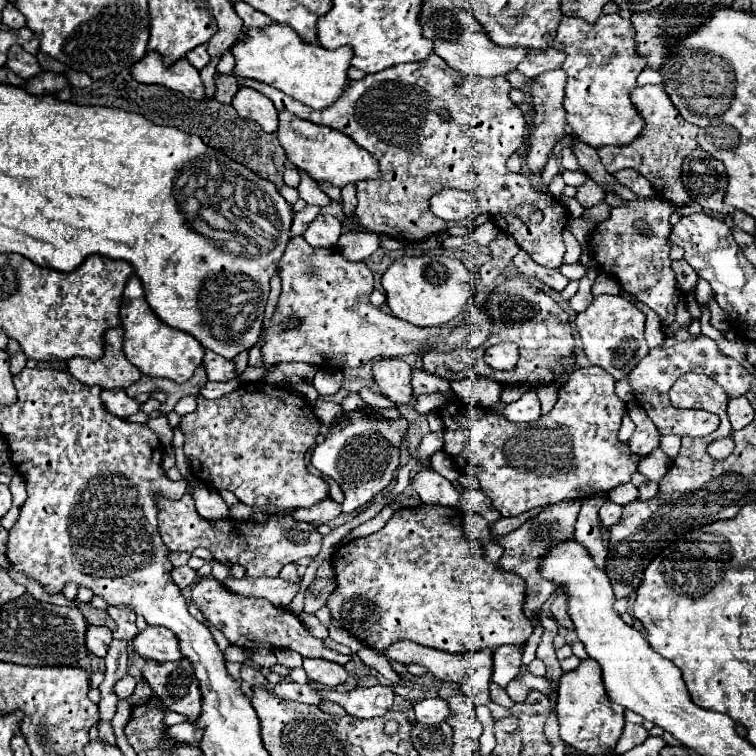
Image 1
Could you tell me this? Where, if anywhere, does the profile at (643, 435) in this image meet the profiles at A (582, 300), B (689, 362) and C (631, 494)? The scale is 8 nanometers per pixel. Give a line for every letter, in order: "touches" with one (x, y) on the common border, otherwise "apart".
A: apart
B: touches (648, 417)
C: apart

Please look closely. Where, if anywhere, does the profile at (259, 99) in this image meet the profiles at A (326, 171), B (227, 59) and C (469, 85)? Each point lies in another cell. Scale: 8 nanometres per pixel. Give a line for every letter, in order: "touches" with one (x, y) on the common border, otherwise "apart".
A: touches (278, 122)
B: apart
C: touches (263, 95)

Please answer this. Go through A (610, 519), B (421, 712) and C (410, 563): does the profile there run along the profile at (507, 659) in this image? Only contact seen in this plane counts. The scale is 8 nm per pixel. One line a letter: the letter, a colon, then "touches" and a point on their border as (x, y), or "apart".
A: apart
B: apart
C: touches (508, 645)

